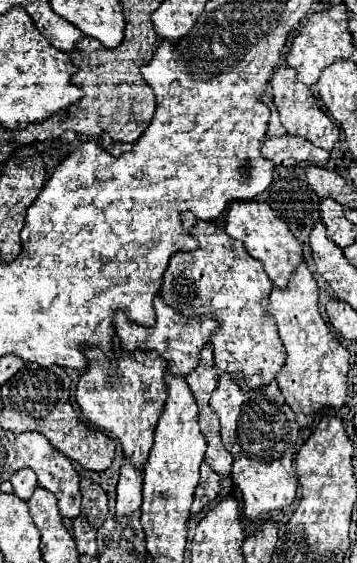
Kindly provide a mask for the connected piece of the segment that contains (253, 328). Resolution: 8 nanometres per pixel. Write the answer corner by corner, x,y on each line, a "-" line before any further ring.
195,221
193,237
197,237
199,247
189,253
175,253
169,261
167,271
163,273
163,285
161,285
161,299
171,305
173,309
179,309
183,315
213,315
219,321
219,329
213,331
211,343
215,353
215,371
221,377
221,373
229,373
233,381
241,389
255,389
259,385
267,385
277,377
277,371
285,363
285,349
281,345
277,325
267,315
269,305
269,293
273,289
271,279
263,271
263,265
257,263
243,247
241,241
229,237
225,233
225,227
221,223
211,221

